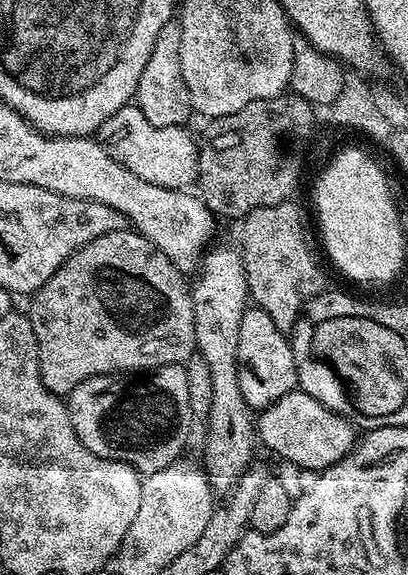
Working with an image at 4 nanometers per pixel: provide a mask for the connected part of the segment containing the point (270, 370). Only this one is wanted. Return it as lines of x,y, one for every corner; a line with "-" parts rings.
256,306
246,307
243,322
239,322
239,350
237,351
237,369
239,370
239,390
243,390
243,398
249,403
250,409
260,410
271,406
283,394
294,391
298,387
297,371
295,370
295,354
290,337
271,322
267,310

